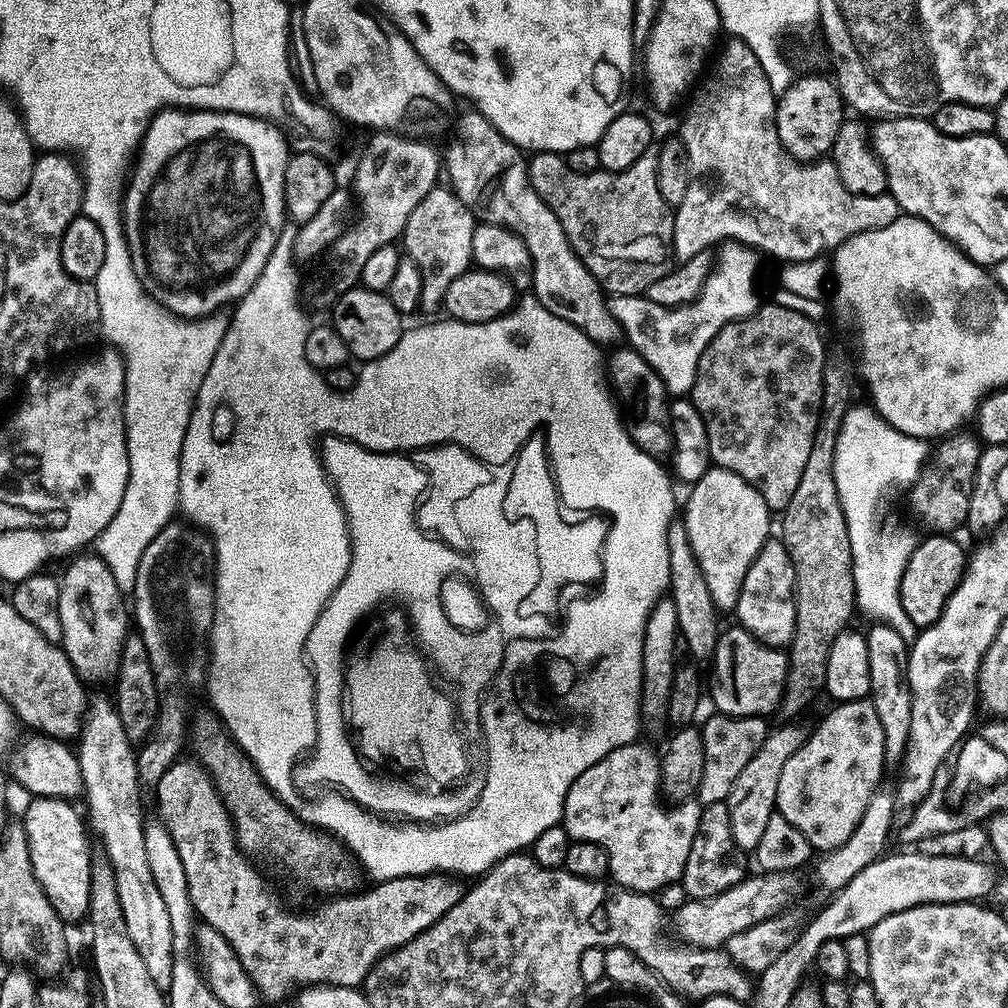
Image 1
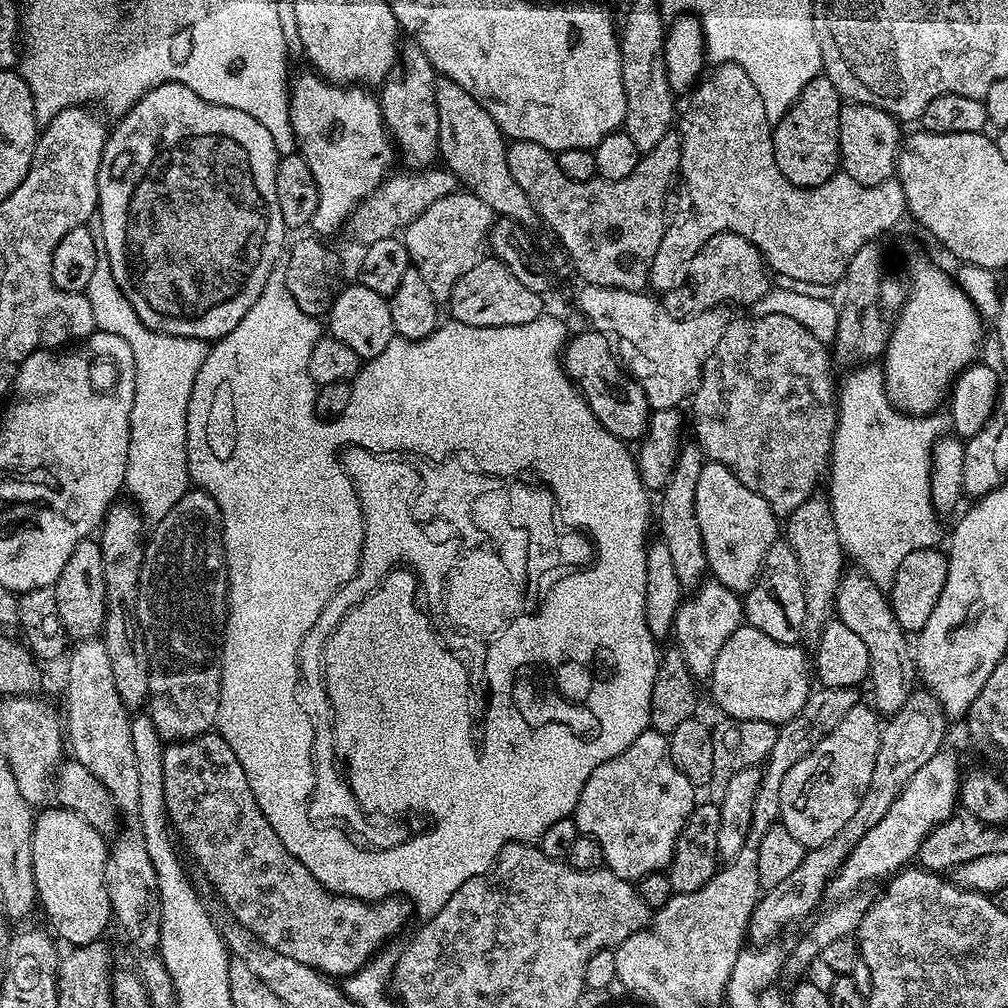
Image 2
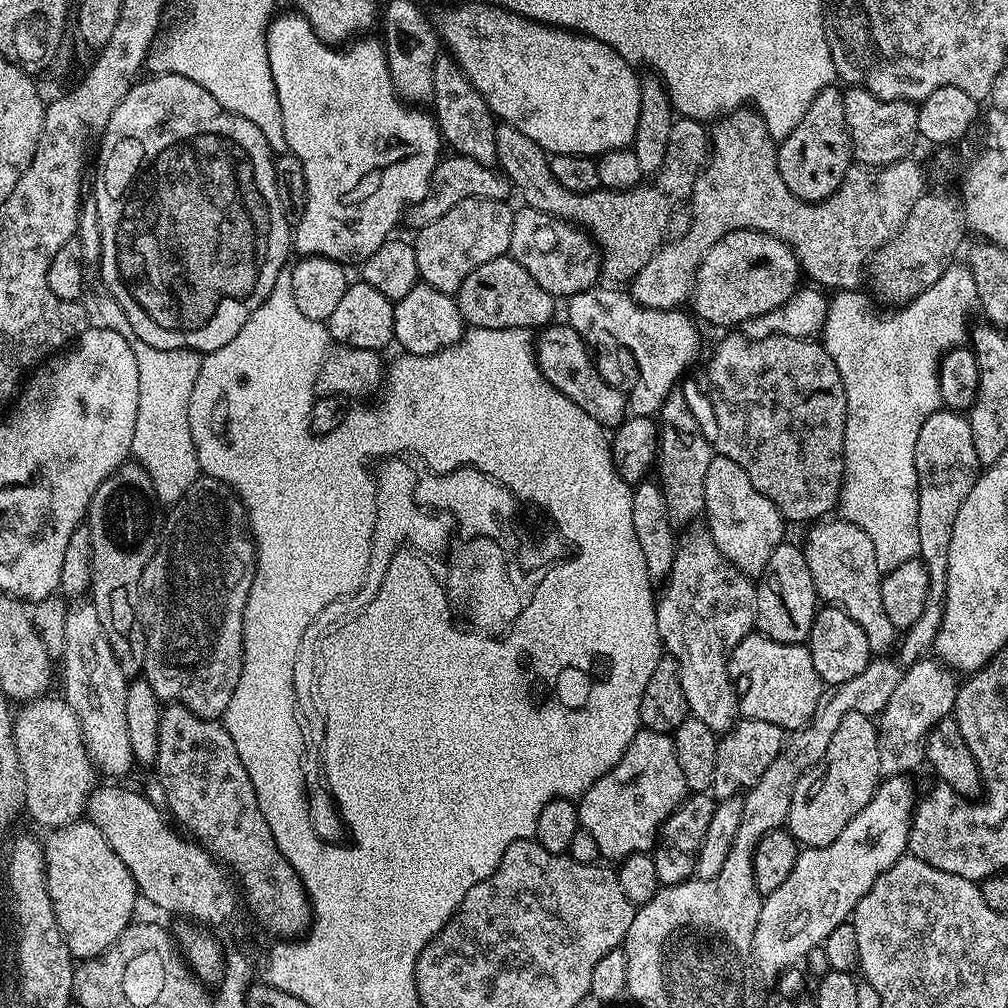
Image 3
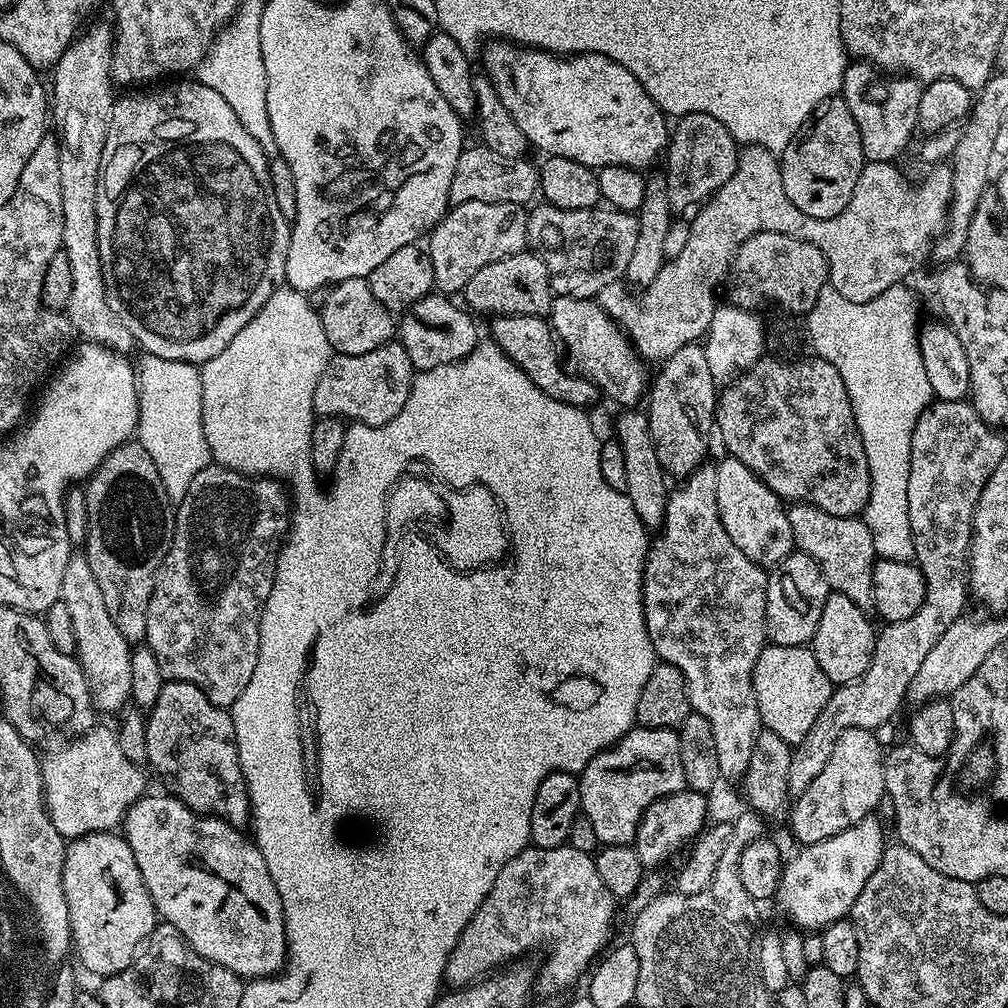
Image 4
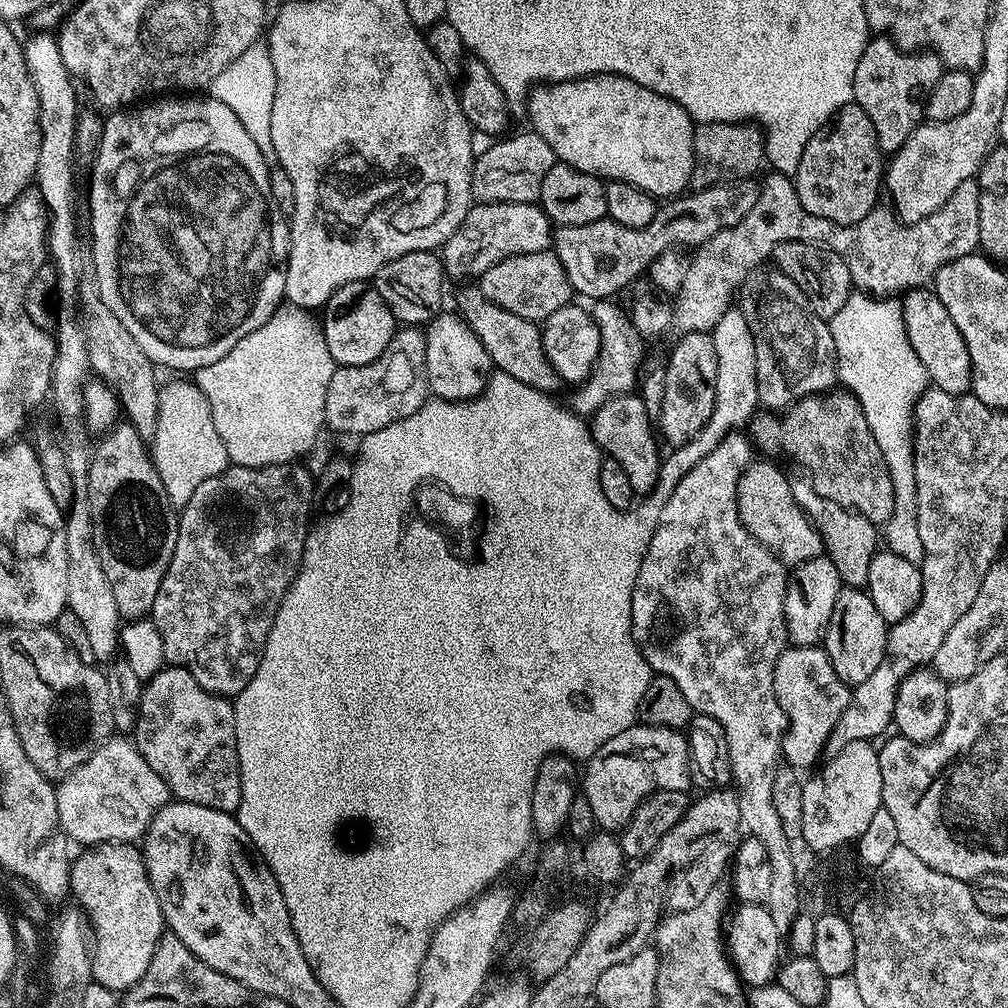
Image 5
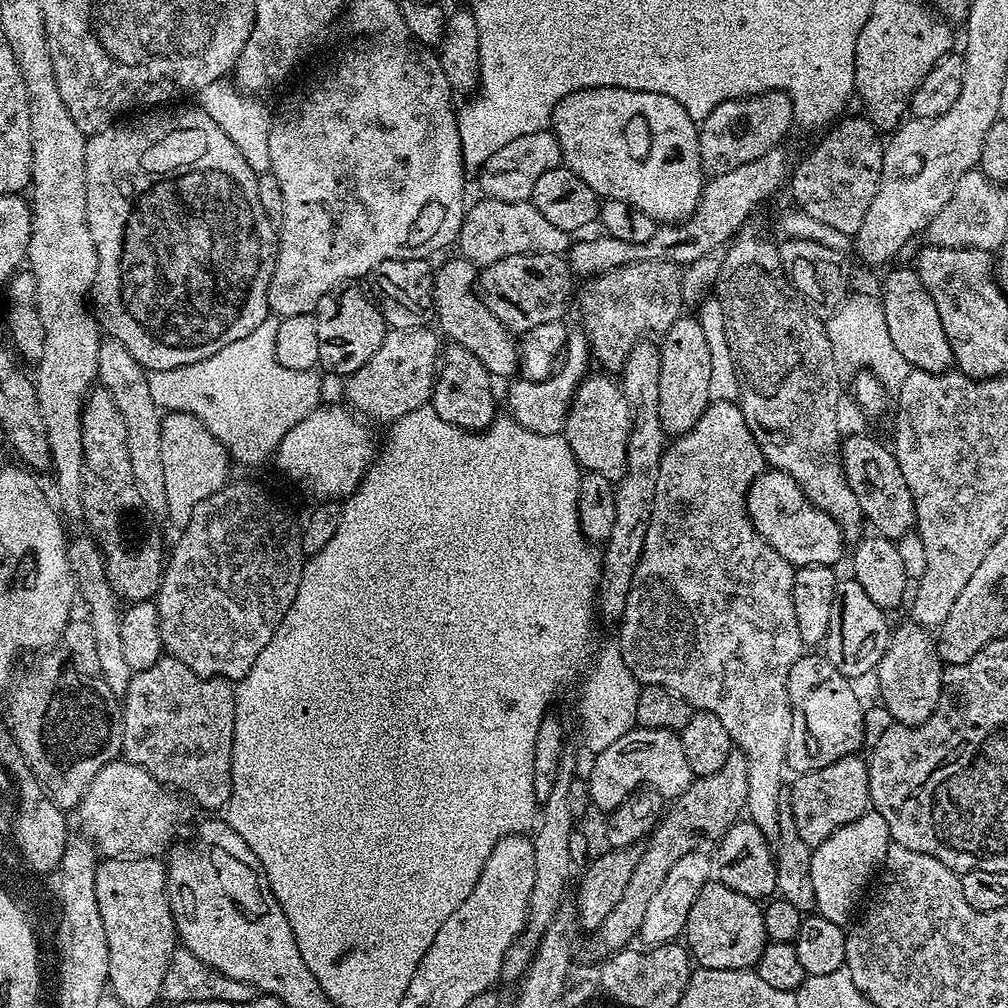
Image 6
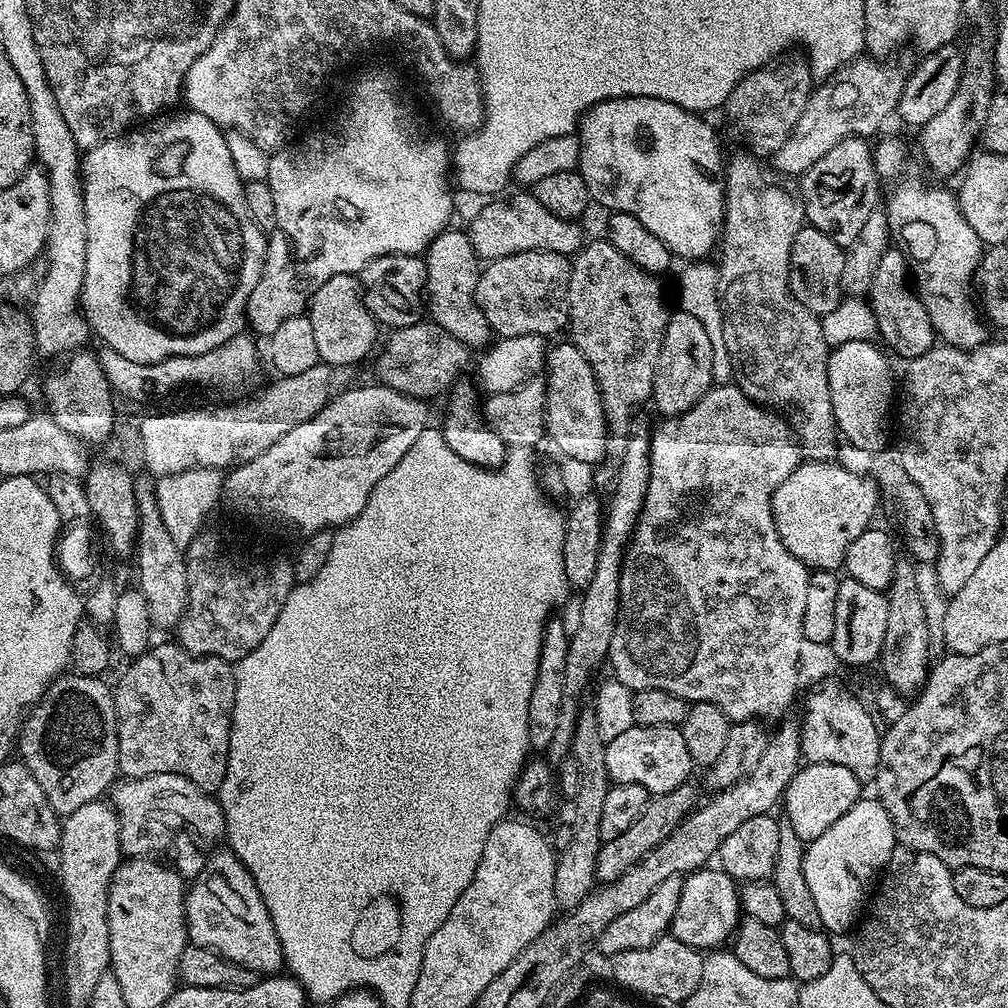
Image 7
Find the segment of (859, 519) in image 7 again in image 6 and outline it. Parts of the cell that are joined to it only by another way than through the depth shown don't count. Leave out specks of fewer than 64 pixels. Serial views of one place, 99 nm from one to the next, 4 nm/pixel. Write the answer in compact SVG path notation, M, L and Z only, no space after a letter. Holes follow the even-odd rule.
M775 470L761 472L750 486L746 506L756 533L770 546L774 546L774 550L778 550L778 554L782 554L782 558L786 558L786 562L790 562L793 568L819 564L836 566L843 556L845 559L844 531L838 522L834 522L834 518L830 518L830 514L818 510L818 506L810 502L810 498L790 474Z

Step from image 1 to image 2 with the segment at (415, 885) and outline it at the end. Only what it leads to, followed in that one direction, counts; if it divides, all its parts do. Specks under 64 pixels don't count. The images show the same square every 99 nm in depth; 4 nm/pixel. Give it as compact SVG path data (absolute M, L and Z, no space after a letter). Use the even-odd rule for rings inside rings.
M219 731L204 732L189 740L177 740L169 743L164 749L164 785L166 786L166 810L175 835L177 837L184 836L184 844L188 847L189 854L196 859L197 866L204 871L205 878L212 883L213 890L220 895L221 902L228 907L225 908L227 915L242 926L246 926L246 930L250 930L250 934L255 940L286 958L294 958L294 962L302 962L306 966L324 973L329 978L337 978L336 976L347 978L354 975L385 947L383 944L387 940L394 939L407 926L408 919L414 916L413 903L403 896L387 896L384 900L369 902L353 896L338 896L334 892L327 892L314 878L314 874L310 874L310 870L306 870L306 866L302 866L302 862L298 862L298 858L294 858L294 854L290 854L290 850L286 850L286 846L282 846L282 838L278 838L278 834L274 834L274 826L270 826L270 822L266 822L266 814L262 814L262 810L254 798L254 790L250 790L250 782L246 782L247 773L245 761L234 758L234 750L230 750L226 738L222 738Z

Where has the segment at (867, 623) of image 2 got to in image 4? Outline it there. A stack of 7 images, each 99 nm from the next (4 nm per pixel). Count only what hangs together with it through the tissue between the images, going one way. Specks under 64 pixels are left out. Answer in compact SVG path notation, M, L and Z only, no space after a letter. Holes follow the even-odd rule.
M803 502L788 508L792 527L792 542L799 551L805 552L822 570L829 589L846 594L854 606L868 610L873 607L872 568L878 559L874 550L874 538L864 525L863 519L854 516L826 514Z

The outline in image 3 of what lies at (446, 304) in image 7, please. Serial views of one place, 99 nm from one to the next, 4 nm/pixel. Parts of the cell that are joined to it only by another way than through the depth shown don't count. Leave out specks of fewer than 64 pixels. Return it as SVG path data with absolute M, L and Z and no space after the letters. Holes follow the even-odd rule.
M553 322L539 329L534 340L534 351L536 365L546 382L566 394L566 398L570 398L574 406L582 406L582 410L590 414L590 418L594 418L594 422L601 424L604 429L619 428L626 419L628 398L600 375L589 345L585 344L584 339L567 322Z

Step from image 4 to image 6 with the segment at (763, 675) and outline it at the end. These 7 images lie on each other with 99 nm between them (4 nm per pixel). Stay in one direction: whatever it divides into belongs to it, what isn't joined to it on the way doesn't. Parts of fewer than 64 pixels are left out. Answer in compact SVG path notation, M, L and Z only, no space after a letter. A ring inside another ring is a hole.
M802 654L790 666L786 690L792 707L792 733L786 761L793 773L822 770L830 762L859 753L864 744L864 712L852 689L853 681L843 676L828 660L827 655Z

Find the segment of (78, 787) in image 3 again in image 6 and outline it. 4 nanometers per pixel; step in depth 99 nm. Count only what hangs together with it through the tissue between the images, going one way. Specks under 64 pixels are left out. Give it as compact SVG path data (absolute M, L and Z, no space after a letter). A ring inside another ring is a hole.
M117 758L98 770L80 800L78 813L81 830L96 843L95 851L101 857L156 858L161 855L160 851L163 853L173 843L172 828L178 827L187 818L188 808L189 801L181 793L167 784L159 784L145 768Z

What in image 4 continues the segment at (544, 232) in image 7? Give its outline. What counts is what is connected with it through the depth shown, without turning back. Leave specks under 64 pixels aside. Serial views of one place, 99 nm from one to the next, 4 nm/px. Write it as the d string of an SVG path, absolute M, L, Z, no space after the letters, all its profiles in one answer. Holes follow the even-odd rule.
M462 202L449 207L435 228L427 233L427 240L435 287L444 294L460 294L482 266L490 266L490 262L510 258L528 248L528 212L521 205L506 202Z

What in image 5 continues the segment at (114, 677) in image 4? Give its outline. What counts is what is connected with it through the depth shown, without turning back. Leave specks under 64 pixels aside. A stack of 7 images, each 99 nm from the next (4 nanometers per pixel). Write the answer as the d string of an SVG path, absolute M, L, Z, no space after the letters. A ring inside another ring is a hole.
M76 498L67 509L64 522L64 541L66 542L66 608L78 616L79 622L86 630L87 641L97 661L111 661L117 655L120 645L122 617L114 602L110 582L102 574L102 564L98 562L92 538L92 523L88 514L88 502Z

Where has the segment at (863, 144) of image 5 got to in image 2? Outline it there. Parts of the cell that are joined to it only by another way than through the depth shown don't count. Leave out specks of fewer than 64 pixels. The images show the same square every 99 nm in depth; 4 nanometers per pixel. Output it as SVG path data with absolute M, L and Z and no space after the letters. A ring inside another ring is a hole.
M821 74L805 86L788 113L781 120L775 121L772 130L774 162L778 162L778 170L782 170L782 174L794 182L794 186L817 188L840 168L838 122L841 103L842 98L834 82Z

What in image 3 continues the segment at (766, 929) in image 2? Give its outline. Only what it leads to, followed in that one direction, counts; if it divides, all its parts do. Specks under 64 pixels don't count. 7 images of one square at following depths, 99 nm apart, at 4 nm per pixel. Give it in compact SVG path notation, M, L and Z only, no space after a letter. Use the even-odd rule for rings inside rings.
M935 658L915 660L903 669L898 687L890 697L890 702L886 702L886 706L880 711L876 726L881 777L912 774L919 764L925 763L926 738L938 721L953 715L957 687L957 673Z

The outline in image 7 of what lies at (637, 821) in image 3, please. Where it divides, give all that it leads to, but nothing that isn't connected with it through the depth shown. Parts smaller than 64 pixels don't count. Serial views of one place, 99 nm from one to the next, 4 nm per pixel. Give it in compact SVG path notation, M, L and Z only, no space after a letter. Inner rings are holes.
M634 726L618 738L607 741L606 770L609 781L618 784L640 784L649 793L669 792L682 786L694 771L690 750L686 750L686 738L679 727L641 728Z

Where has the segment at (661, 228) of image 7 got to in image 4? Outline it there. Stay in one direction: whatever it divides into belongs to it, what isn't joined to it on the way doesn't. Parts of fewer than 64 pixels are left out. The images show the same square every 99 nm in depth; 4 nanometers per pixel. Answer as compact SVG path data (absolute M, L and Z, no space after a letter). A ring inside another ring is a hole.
M499 38L483 45L483 56L483 71L488 81L494 86L494 90L498 90L502 106L510 110L514 122L518 122L518 130L526 134L533 149L541 148L541 153L582 162L582 166L593 170L606 166L648 170L659 156L661 159L665 155L670 139L670 124L667 124L669 121L654 102L654 98L646 94L642 82L638 82L638 78L634 78L634 74L630 74L626 66L593 52L557 56L555 52L525 48Z

